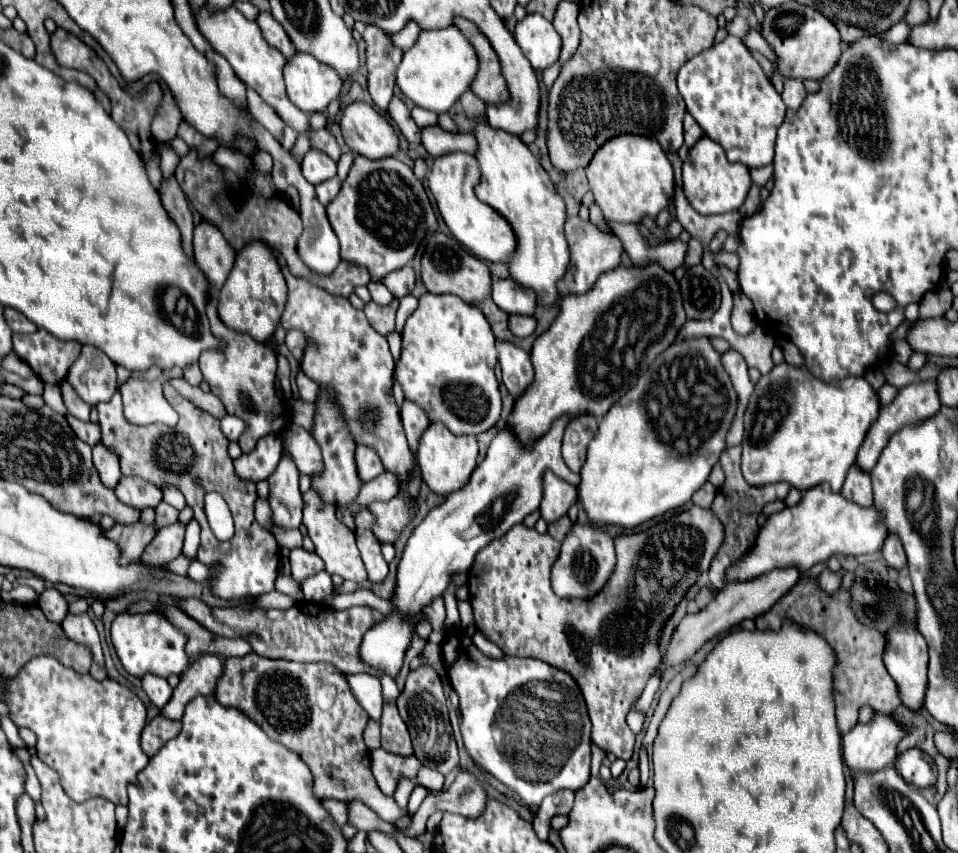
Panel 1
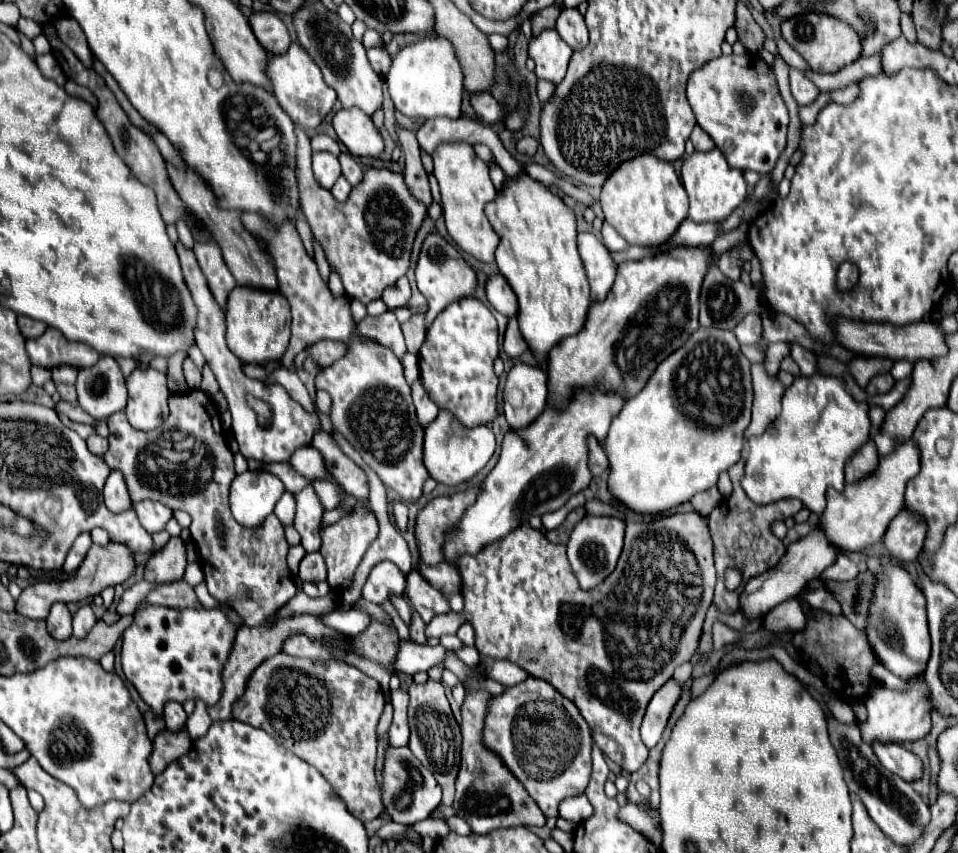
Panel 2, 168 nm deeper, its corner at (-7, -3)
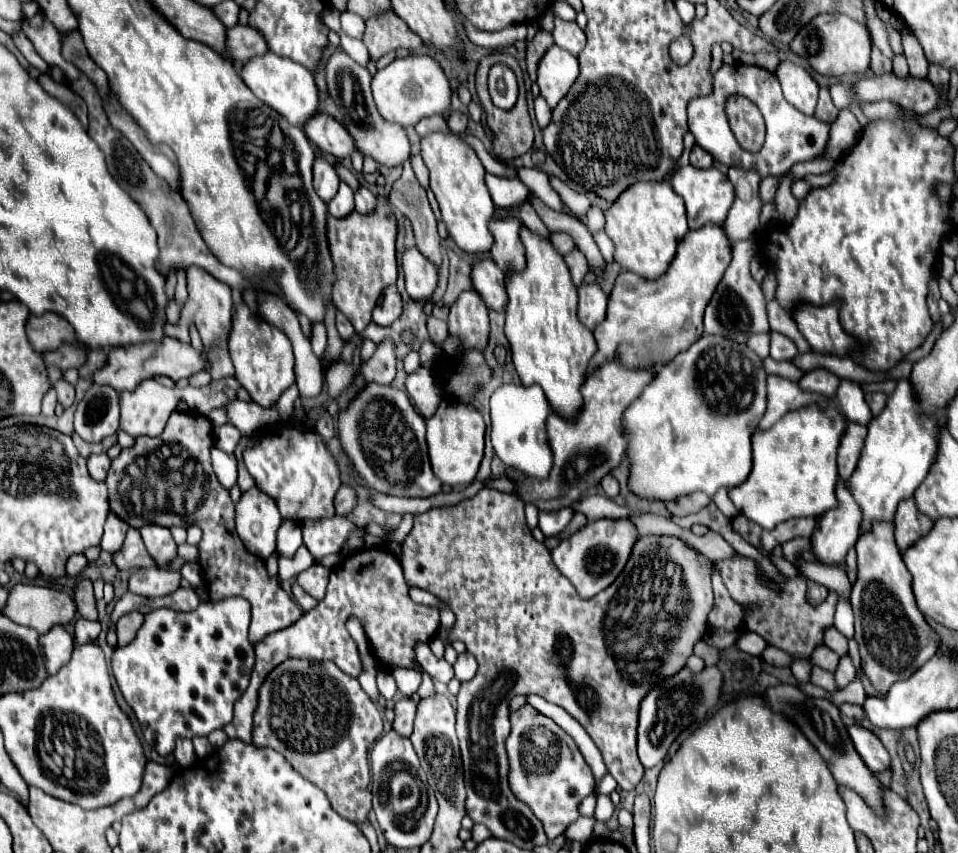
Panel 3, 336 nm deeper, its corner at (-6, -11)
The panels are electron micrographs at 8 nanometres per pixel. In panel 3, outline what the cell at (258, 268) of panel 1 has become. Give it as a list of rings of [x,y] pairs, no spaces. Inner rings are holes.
[[[243,303],[235,309],[229,333],[229,355],[235,365],[235,379],[247,389],[251,401],[261,407],[275,407],[283,391],[295,383],[293,351],[287,335],[277,327],[271,327],[265,319],[255,319]]]

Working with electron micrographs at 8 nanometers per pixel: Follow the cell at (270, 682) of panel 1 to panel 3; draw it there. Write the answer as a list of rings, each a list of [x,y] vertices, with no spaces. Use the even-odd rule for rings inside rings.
[[[287,659],[279,667],[275,667],[259,691],[259,707],[255,711],[253,723],[253,745],[255,747],[271,747],[279,751],[299,775],[307,781],[315,783],[321,791],[327,793],[331,807],[343,815],[343,819],[351,819],[353,823],[367,821],[367,813],[371,809],[371,793],[369,793],[369,747],[377,741],[383,731],[383,719],[369,699],[369,695],[361,689],[359,681],[347,673],[343,673],[331,661],[313,661],[313,659]]]

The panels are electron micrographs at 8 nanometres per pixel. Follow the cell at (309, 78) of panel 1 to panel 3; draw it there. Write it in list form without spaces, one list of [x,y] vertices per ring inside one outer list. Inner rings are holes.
[[[273,53],[259,55],[241,65],[241,79],[263,103],[267,103],[269,107],[279,111],[289,123],[293,123],[297,127],[303,127],[305,121],[311,115],[315,115],[315,111],[317,111],[319,95],[317,95],[315,79],[307,69],[303,69],[303,65],[299,65],[291,59],[285,59],[285,57],[279,57]]]

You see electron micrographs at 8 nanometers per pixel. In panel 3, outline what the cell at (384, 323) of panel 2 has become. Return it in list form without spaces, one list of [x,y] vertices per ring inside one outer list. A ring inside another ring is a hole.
[[[383,341],[377,347],[375,355],[361,365],[361,373],[369,383],[389,385],[395,377],[395,363],[397,363],[397,355],[391,341]]]

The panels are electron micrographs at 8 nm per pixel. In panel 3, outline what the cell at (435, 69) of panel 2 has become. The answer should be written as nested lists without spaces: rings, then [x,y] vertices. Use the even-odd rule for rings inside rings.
[[[413,53],[409,57],[397,57],[387,67],[379,69],[373,75],[371,89],[373,89],[373,99],[377,103],[379,113],[387,121],[403,127],[415,127],[419,119],[435,113],[443,113],[445,109],[449,109],[449,103],[451,103],[449,81],[443,69],[439,67],[439,63],[429,55]]]

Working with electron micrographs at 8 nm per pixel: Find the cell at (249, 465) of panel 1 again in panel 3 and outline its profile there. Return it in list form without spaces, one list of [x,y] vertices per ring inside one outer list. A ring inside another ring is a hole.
[[[257,487],[241,495],[237,503],[237,533],[255,557],[267,559],[277,551],[277,529],[281,521],[275,501]]]

